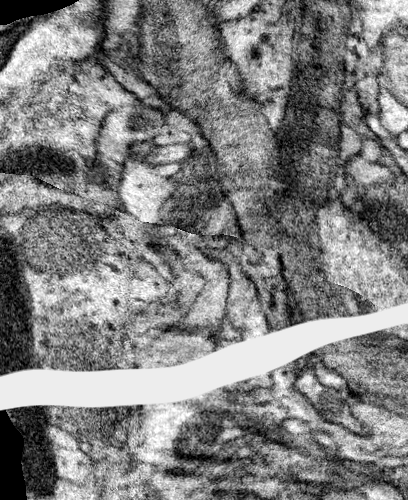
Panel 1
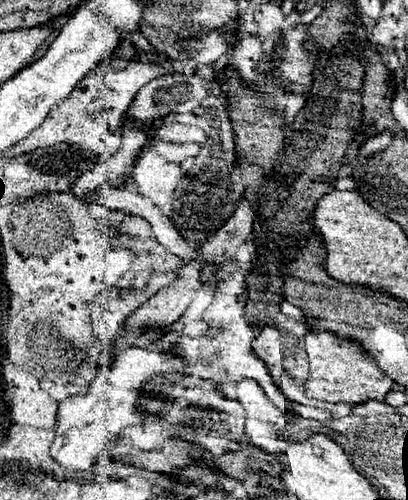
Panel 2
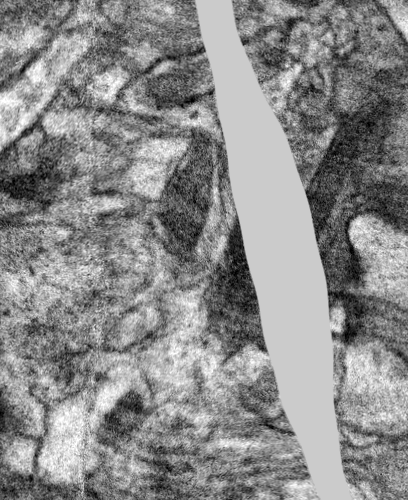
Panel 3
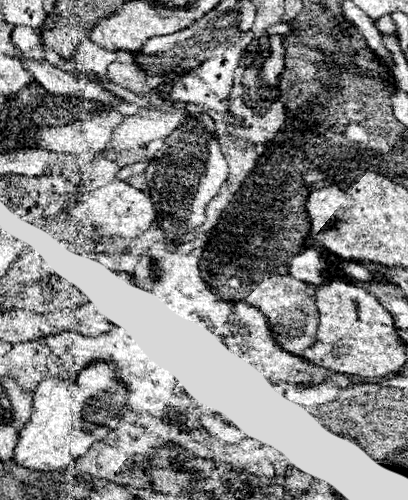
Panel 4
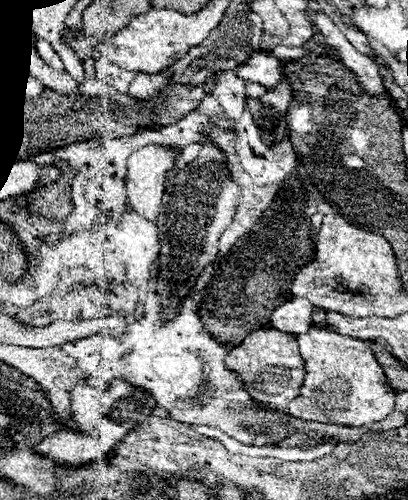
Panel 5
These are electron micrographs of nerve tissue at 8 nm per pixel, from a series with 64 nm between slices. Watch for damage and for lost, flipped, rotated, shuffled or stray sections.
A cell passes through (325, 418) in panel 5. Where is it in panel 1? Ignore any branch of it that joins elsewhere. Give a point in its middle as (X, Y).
(386, 431)

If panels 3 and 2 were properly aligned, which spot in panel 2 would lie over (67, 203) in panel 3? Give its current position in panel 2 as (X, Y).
(89, 187)

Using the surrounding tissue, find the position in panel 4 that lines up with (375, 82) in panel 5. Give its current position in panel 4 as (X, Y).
(362, 50)

